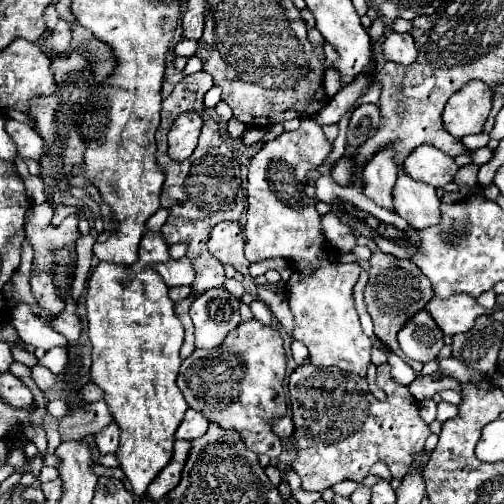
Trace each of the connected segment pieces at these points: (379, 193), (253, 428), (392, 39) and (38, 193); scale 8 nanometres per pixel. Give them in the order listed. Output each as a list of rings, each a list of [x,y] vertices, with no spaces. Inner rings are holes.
[[[388,144],[386,148],[378,150],[362,168],[364,194],[388,210],[394,210],[392,190],[400,172],[400,166],[394,162],[394,152],[394,146]]]
[[[256,318],[240,322],[220,346],[214,350],[196,348],[180,366],[178,388],[184,394],[184,400],[190,408],[202,412],[210,422],[220,424],[222,428],[234,428],[240,432],[246,448],[268,454],[270,458],[278,458],[284,450],[282,438],[274,434],[272,424],[286,414],[286,394],[284,394],[284,378],[286,378],[286,350],[284,340],[274,326],[264,326]]]
[[[388,32],[382,44],[382,52],[386,60],[398,62],[398,64],[412,64],[416,60],[416,44],[410,34]]]
[[[18,156],[18,158],[14,160],[14,164],[16,164],[16,168],[18,168],[20,176],[24,178],[26,192],[28,192],[28,196],[30,196],[32,204],[42,204],[42,202],[46,200],[46,194],[44,194],[44,183],[41,177],[32,176],[30,172],[28,172],[28,168],[22,159],[22,156]]]

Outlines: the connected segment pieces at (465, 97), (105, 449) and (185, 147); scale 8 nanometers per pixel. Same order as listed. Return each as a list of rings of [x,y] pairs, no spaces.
[[[472,80],[458,90],[446,104],[442,120],[444,128],[454,136],[462,138],[468,134],[480,134],[490,114],[490,86],[482,80]]]
[[[116,422],[96,434],[96,446],[100,454],[116,454],[118,444],[120,444],[120,428]]]
[[[184,112],[182,116],[178,116],[168,134],[170,158],[184,160],[186,156],[190,156],[190,152],[194,152],[198,144],[200,128],[202,128],[202,118],[196,112]]]

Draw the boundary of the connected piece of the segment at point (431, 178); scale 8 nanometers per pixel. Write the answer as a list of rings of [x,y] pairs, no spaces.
[[[422,144],[414,148],[414,152],[410,152],[410,156],[404,160],[402,168],[412,180],[430,184],[434,188],[450,184],[454,180],[454,174],[458,172],[454,160],[438,152],[438,148],[430,144]]]

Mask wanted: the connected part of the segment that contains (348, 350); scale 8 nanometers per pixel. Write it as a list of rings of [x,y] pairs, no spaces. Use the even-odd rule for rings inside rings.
[[[304,118],[298,130],[284,132],[276,140],[266,142],[264,148],[250,160],[248,172],[248,220],[244,226],[246,234],[246,258],[250,262],[260,262],[268,258],[284,258],[290,260],[292,266],[290,280],[286,282],[286,296],[290,310],[296,320],[294,340],[300,340],[308,352],[310,360],[316,366],[338,366],[340,370],[352,372],[360,378],[366,378],[366,370],[370,366],[370,338],[362,332],[358,312],[354,306],[352,288],[358,282],[360,266],[358,264],[344,264],[338,258],[330,258],[324,252],[326,238],[322,236],[322,216],[316,210],[316,200],[308,198],[304,192],[304,178],[310,170],[316,170],[326,162],[332,152],[332,144],[322,132],[322,126],[314,118]]]

